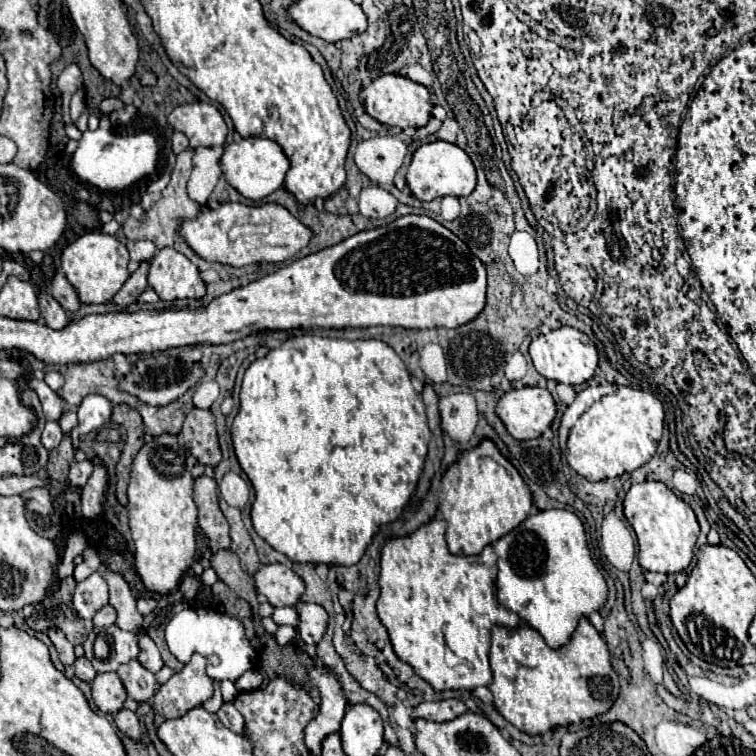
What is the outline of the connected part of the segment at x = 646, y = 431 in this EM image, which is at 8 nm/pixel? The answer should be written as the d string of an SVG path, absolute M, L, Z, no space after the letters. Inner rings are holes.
M616 383L590 385L576 395L562 415L560 449L568 465L588 481L612 479L626 471L632 473L654 457L662 427L664 409L652 393Z

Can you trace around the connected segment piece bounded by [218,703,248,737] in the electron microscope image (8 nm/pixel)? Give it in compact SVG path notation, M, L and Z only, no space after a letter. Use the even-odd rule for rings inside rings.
M224 703L222 705L222 709L218 711L218 719L230 729L230 731L234 731L236 735L248 735L248 733L244 733L244 719L242 719L242 715L234 709L234 705L232 703Z

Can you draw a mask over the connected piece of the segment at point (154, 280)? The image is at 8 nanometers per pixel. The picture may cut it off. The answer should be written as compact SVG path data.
M168 247L154 255L148 271L148 287L154 289L162 301L202 299L206 295L206 283L198 267Z

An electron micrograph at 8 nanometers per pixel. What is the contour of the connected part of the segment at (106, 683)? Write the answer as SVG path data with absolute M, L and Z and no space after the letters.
M100 673L92 681L92 699L102 713L116 715L126 701L126 689L116 673Z

